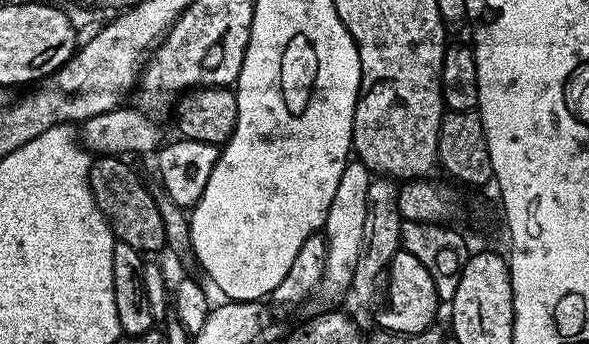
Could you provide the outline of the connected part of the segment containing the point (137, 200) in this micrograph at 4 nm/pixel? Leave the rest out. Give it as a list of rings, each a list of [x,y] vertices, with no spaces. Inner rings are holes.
[[[100,155],[93,160],[90,167],[92,194],[117,241],[126,242],[141,255],[156,253],[165,248],[162,216],[139,172],[124,161],[127,160],[116,155]]]

